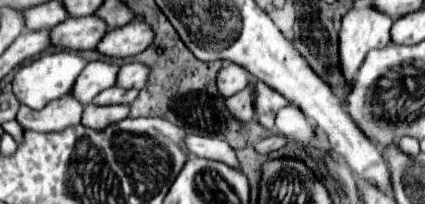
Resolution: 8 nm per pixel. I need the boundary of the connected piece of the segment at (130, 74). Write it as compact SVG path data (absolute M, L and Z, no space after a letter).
M127 63L121 65L121 71L117 75L117 83L115 87L125 87L125 89L141 89L145 87L149 69L141 63Z

